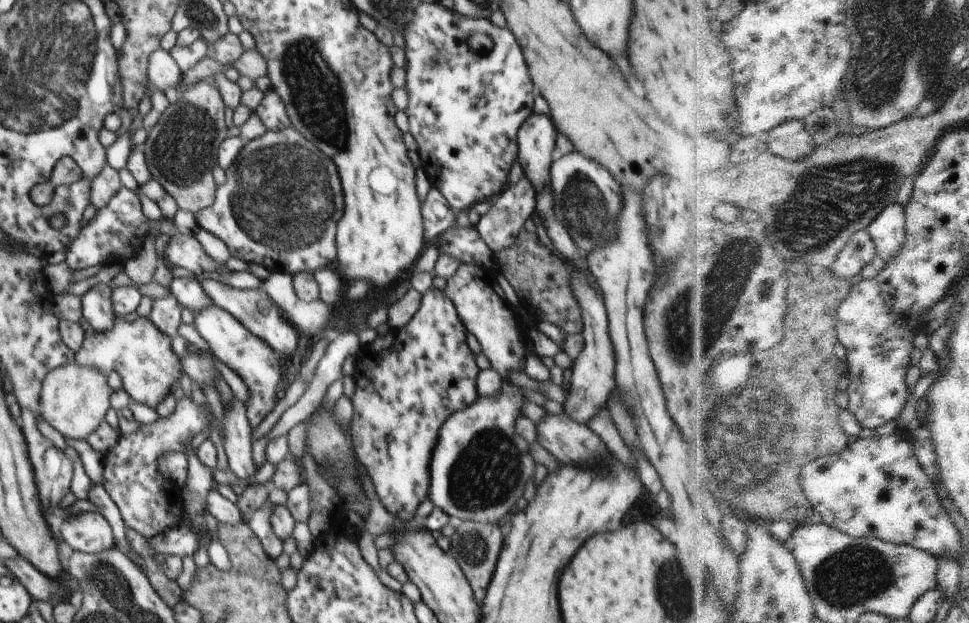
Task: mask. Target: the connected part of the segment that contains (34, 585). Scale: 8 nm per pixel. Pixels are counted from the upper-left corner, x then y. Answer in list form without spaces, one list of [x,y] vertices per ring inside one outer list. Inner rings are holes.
[[[22,555],[6,559],[3,564],[26,587],[34,600],[56,603],[68,600],[78,588],[76,580],[68,573],[62,572],[56,579],[42,574]]]

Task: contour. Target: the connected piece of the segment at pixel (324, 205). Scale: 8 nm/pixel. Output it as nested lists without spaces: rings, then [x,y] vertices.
[[[288,127],[281,131],[266,131],[261,137],[251,140],[248,144],[242,147],[240,154],[236,157],[236,160],[226,170],[227,179],[223,185],[217,187],[215,192],[215,201],[212,206],[207,207],[202,211],[198,211],[195,216],[199,228],[206,229],[208,232],[214,234],[227,244],[229,253],[232,257],[238,257],[246,261],[248,264],[264,264],[264,245],[270,246],[276,250],[276,256],[272,252],[272,262],[270,266],[274,266],[276,270],[282,270],[282,272],[290,273],[292,276],[296,273],[306,271],[314,274],[317,270],[323,268],[332,268],[336,264],[336,224],[338,220],[342,218],[342,210],[344,210],[344,202],[342,202],[342,188],[340,188],[340,178],[338,178],[338,170],[332,168],[332,159],[328,158],[319,148],[316,148],[315,144],[312,144],[309,140],[306,140],[300,132],[294,127]]]

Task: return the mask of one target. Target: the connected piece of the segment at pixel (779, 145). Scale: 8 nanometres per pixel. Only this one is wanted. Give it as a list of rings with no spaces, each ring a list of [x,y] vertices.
[[[798,119],[782,123],[765,140],[769,144],[769,152],[792,161],[808,159],[819,147],[814,135],[808,130],[807,122]]]

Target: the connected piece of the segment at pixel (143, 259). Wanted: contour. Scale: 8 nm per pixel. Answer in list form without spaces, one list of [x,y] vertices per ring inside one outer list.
[[[144,237],[143,245],[139,252],[124,264],[124,272],[132,279],[136,287],[148,284],[154,276],[156,266],[159,264],[158,254],[154,247],[155,239]]]

